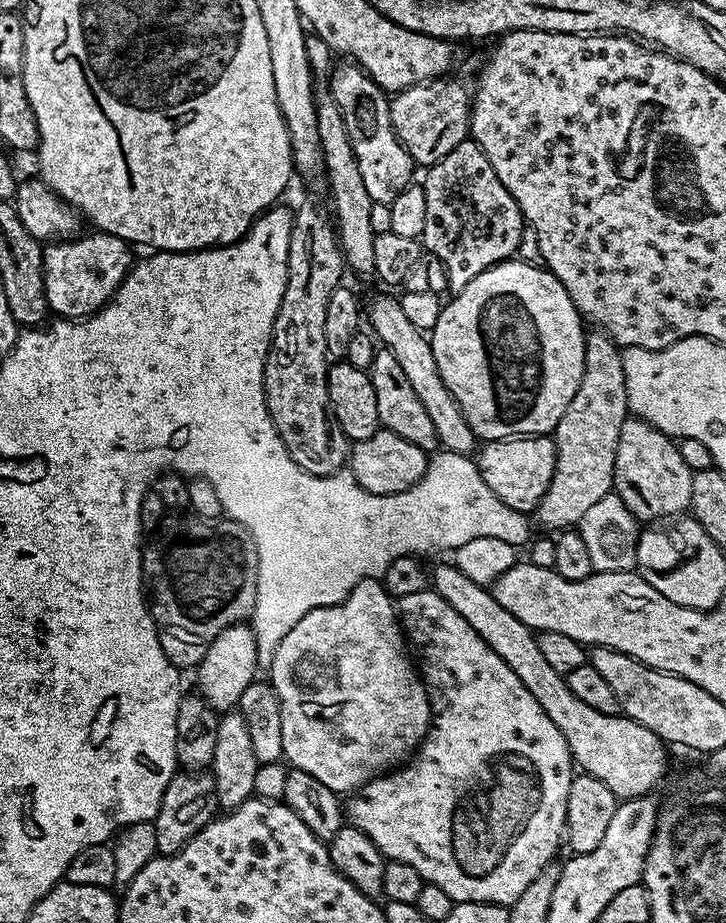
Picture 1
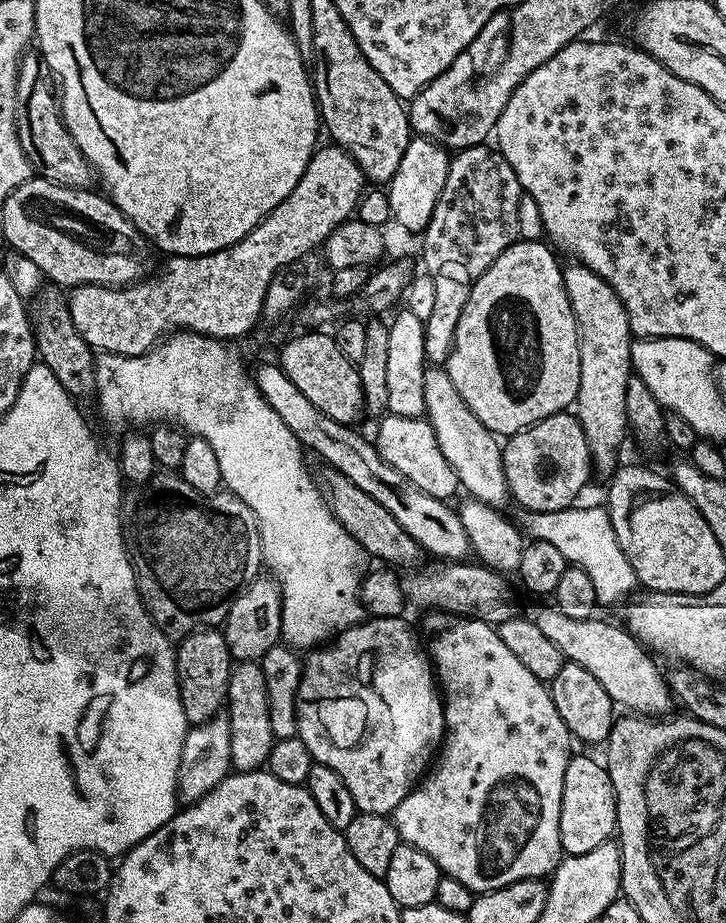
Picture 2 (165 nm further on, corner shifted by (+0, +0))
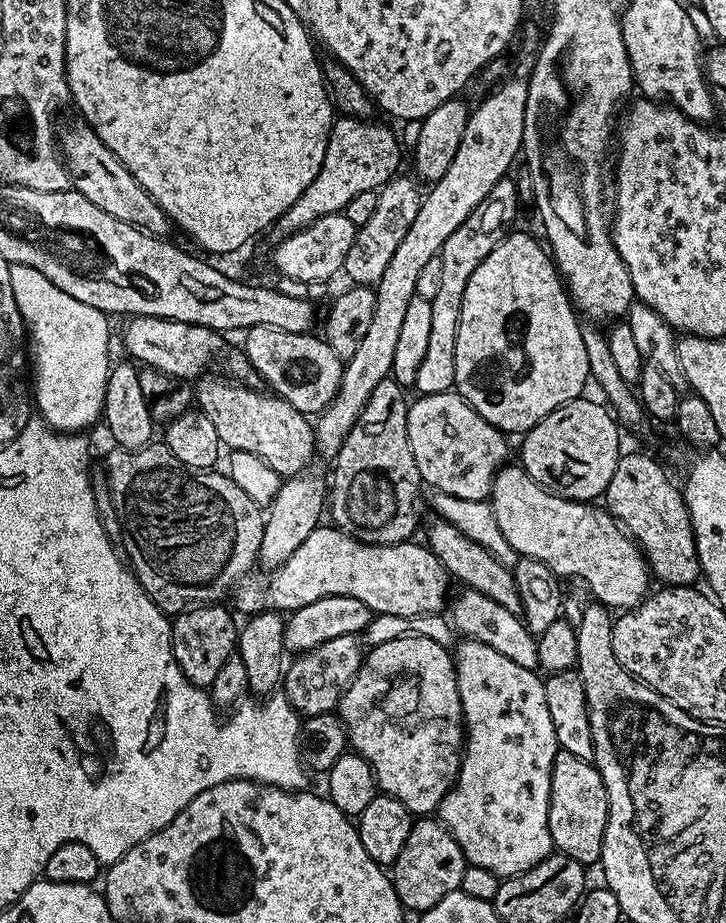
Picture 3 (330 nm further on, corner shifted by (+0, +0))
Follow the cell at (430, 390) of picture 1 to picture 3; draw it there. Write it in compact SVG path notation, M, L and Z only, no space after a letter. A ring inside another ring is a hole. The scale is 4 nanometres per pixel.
M505 466L496 473L490 503L494 518L498 521L498 530L502 530L506 542L514 546L517 557L542 562L550 566L555 576L561 578L577 576L596 595L593 597L609 610L631 610L637 607L649 595L650 569L640 547L620 527L616 517L595 503L555 496L553 492L547 492L538 482L534 482L530 474L524 472L523 467L515 467Z

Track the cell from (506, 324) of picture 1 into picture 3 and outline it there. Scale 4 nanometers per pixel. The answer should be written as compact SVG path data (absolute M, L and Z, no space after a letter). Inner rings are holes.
M509 231L508 235L504 237L504 241L498 246L494 246L494 250L490 250L490 254L486 254L482 266L478 266L478 270L474 270L474 274L470 274L470 282L466 282L466 294L462 294L462 314L458 322L458 338L454 350L455 391L459 392L461 398L470 407L478 410L478 414L482 414L482 418L486 418L486 422L490 422L505 434L529 432L539 420L546 418L546 414L550 414L558 406L562 406L571 400L581 399L585 395L584 387L590 384L588 363L586 362L586 346L582 342L582 334L580 333L582 324L581 321L576 321L578 313L563 281L560 279L560 273L556 271L556 265L551 255L539 239L536 241L528 232L516 231Z

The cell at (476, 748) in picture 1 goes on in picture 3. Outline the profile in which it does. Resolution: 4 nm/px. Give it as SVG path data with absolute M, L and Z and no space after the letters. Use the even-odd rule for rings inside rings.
M467 638L461 639L459 642L461 644L457 643L454 648L454 659L456 661L458 694L464 711L466 743L462 748L460 773L456 775L456 782L446 794L446 798L442 798L438 809L438 819L458 842L458 846L463 850L465 861L468 864L482 866L501 878L519 876L521 872L528 871L535 864L541 864L547 856L553 855L554 852L550 830L548 829L548 803L550 802L550 778L552 777L552 767L554 766L558 745L554 734L554 721L551 720L550 710L546 706L544 680L541 677L536 677L537 673L533 669L518 666L518 662L510 662L510 658L506 658L506 654L498 654L498 650L494 650L482 642Z

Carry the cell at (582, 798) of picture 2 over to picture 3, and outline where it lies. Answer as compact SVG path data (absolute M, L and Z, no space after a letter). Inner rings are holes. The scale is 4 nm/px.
M557 751L550 778L548 829L552 847L557 853L574 858L585 866L595 865L600 858L604 831L608 821L608 795L602 774L592 760L574 758L574 754Z

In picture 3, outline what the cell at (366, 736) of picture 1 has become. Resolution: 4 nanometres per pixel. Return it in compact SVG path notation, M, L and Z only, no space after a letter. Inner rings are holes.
M413 635L369 647L356 677L340 697L338 715L348 729L349 745L370 762L376 775L376 787L383 795L398 798L416 818L427 817L439 809L442 798L446 798L460 773L462 745L466 740L456 661L447 647Z

